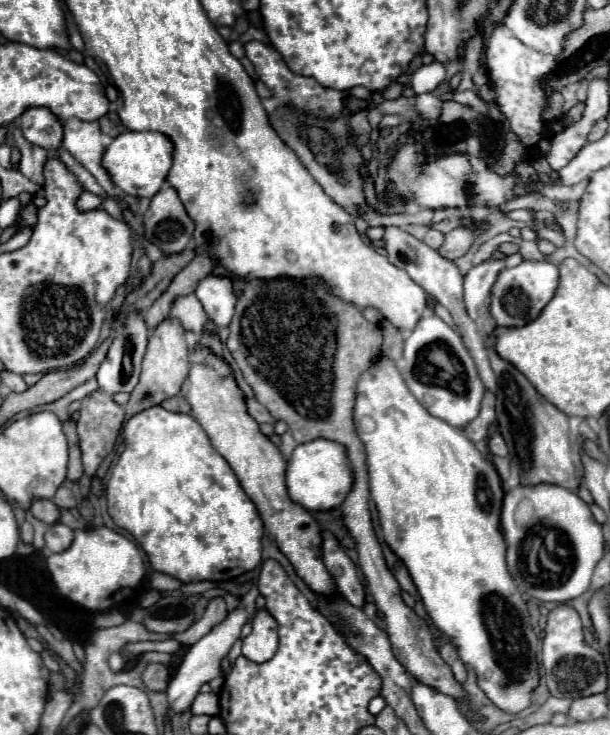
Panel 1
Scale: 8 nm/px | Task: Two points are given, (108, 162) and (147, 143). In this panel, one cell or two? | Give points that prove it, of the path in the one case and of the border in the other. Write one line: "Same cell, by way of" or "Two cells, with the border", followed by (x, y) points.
Same cell, by way of (141, 149)

